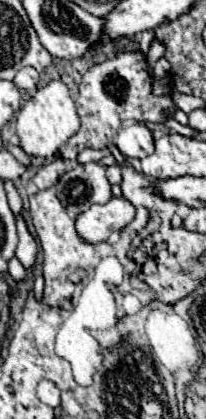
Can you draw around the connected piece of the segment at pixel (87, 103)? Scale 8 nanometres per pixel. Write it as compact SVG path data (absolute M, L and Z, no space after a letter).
M122 53L114 59L106 59L90 67L80 83L80 93L76 97L78 117L82 119L82 127L76 135L72 135L64 147L64 157L74 159L82 149L106 149L118 129L124 123L134 121L164 121L164 109L174 115L174 105L168 97L154 97L150 77L146 73L146 59L136 53Z

